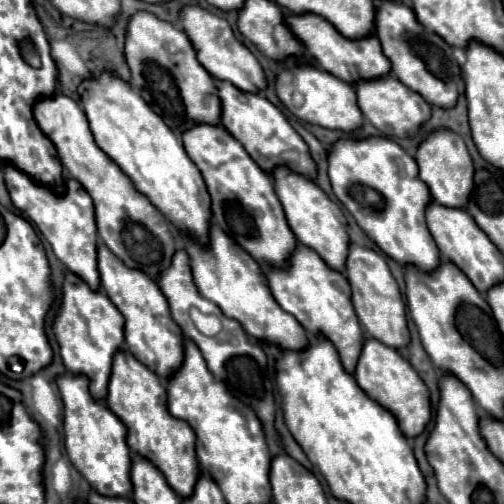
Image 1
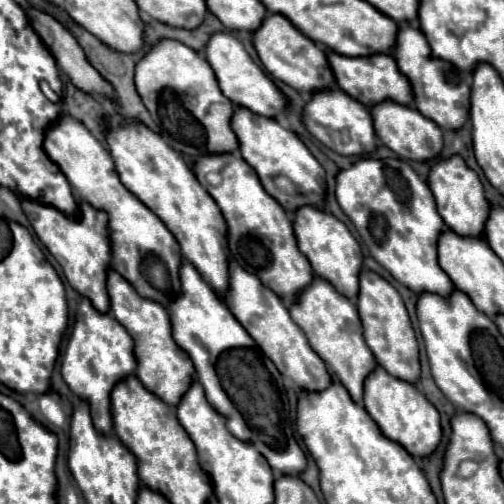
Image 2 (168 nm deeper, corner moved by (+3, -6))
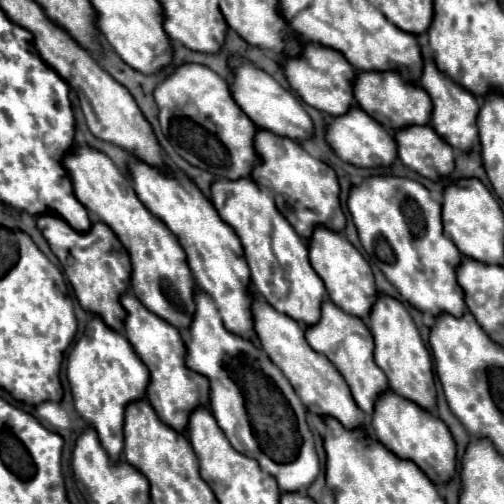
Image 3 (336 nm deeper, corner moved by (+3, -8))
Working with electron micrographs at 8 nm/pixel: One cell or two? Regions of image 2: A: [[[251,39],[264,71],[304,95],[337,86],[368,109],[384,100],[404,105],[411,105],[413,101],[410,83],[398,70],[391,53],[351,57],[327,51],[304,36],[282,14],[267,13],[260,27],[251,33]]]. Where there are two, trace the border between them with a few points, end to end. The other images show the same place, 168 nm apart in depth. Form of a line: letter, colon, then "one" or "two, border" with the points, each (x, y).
A: two, border (327, 51), (327, 63), (336, 85)

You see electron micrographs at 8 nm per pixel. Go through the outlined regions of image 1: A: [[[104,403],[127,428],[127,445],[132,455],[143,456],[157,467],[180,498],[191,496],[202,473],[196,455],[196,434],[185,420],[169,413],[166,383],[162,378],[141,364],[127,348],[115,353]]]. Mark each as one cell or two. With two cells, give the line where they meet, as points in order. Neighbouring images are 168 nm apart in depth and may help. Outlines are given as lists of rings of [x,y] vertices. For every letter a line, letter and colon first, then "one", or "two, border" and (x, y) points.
A: one

